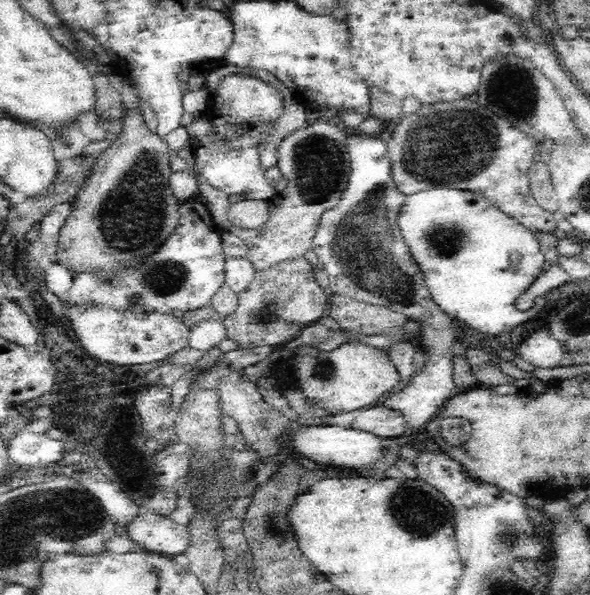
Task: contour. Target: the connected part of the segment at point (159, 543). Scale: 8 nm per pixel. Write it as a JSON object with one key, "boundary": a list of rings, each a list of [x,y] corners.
{"boundary":[[[137,515],[125,525],[125,531],[137,548],[166,556],[183,553],[190,541],[187,525],[169,517],[147,519],[147,515]]]}

